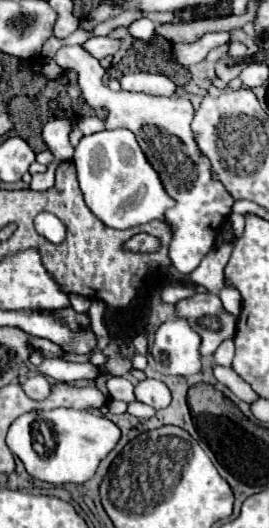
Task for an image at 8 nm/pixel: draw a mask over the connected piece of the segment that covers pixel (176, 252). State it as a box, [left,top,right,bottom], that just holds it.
[54,46,236,274]

